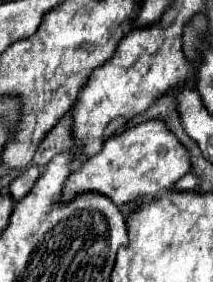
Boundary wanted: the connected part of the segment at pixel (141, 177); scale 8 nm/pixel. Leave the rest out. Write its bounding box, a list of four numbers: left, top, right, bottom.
[64,121,192,205]

